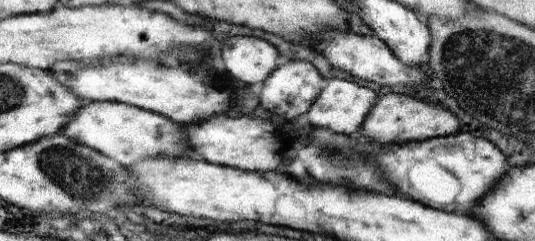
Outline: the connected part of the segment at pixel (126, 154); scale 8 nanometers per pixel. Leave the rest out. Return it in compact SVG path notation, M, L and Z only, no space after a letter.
M91 101L62 132L74 140L87 144L109 157L132 167L150 159L190 159L198 157L193 152L191 134L187 125L163 114L128 103Z

